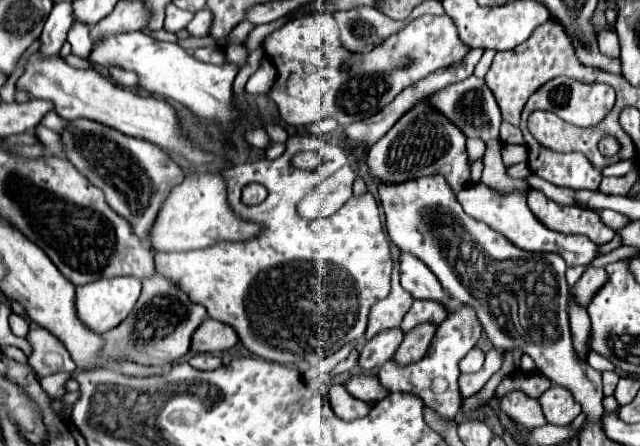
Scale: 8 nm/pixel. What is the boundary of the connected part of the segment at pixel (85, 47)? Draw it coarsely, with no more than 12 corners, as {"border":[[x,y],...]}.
{"border":[[76,21],[68,31],[74,55],[86,59],[90,47],[88,25]]}

